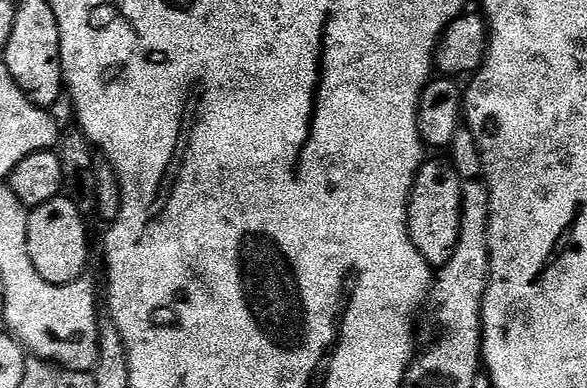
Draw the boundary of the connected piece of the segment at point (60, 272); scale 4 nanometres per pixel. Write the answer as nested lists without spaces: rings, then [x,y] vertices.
[[[60,195],[40,207],[29,210],[26,218],[26,242],[32,267],[48,283],[64,285],[80,280],[87,272],[86,260],[90,257],[90,245],[86,242],[87,218],[70,201]]]

